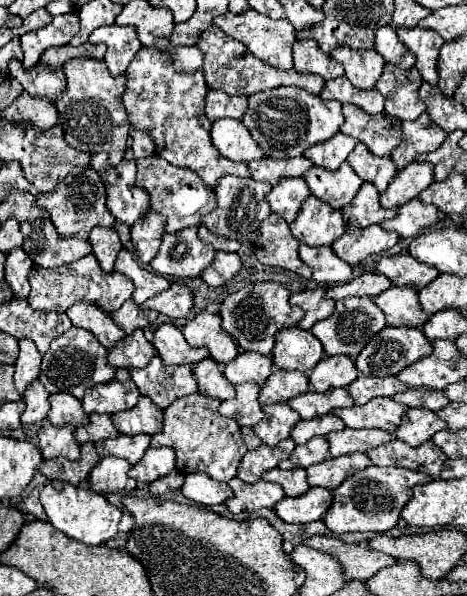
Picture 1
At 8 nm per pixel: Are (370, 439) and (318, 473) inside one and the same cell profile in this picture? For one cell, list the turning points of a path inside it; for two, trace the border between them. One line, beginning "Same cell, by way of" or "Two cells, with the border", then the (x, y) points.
Two cells, with the border (330, 457), (346, 456), (347, 454), (354, 454), (355, 452), (367, 453)

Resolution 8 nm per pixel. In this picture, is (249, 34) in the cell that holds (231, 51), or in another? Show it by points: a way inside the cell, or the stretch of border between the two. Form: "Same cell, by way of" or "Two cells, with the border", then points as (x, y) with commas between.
Two cells, with the border (212, 25), (220, 28), (233, 40), (244, 44), (247, 50), (259, 58), (259, 60), (278, 69), (294, 69)

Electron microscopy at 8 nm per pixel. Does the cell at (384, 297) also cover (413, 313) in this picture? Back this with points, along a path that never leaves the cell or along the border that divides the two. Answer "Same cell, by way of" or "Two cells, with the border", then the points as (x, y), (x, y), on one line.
Same cell, by way of (399, 305)

